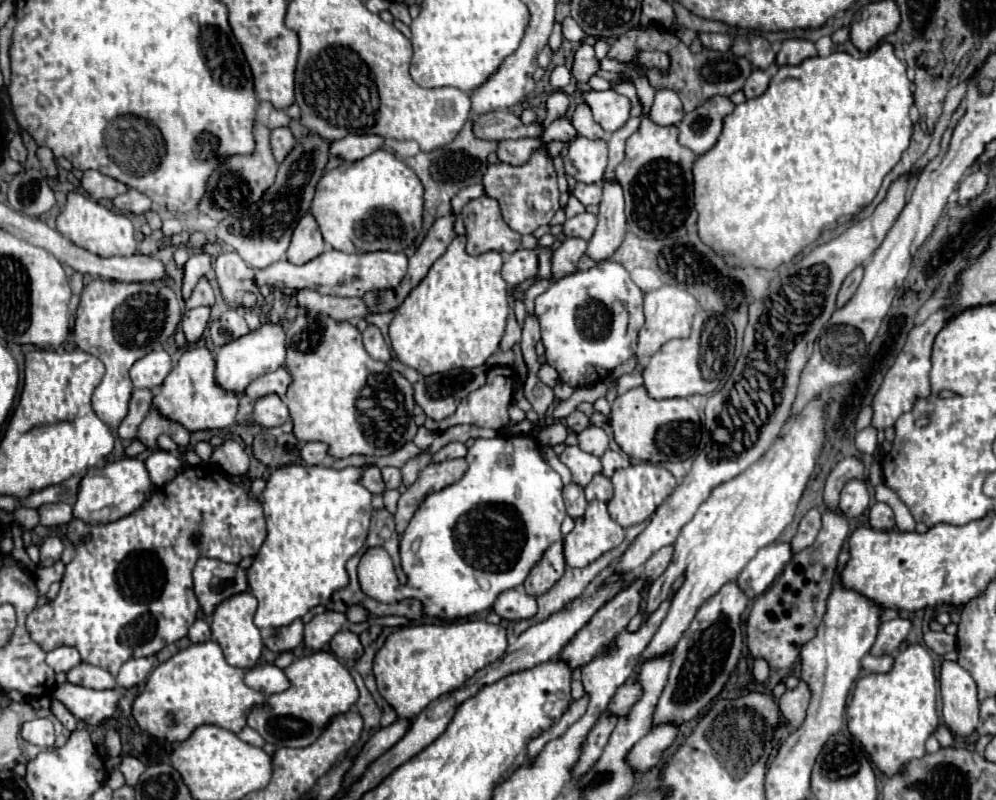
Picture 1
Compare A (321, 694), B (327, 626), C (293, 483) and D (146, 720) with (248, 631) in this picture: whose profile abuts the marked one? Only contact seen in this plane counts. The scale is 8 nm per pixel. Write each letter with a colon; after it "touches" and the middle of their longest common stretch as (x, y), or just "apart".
A: apart
B: apart
C: touches (255, 609)
D: touches (225, 657)

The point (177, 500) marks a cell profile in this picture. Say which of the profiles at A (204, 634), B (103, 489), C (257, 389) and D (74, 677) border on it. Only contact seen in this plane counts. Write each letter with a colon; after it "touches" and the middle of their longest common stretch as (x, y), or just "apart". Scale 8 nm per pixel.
A: touches (191, 625)
B: touches (108, 522)
C: apart
D: touches (99, 668)

